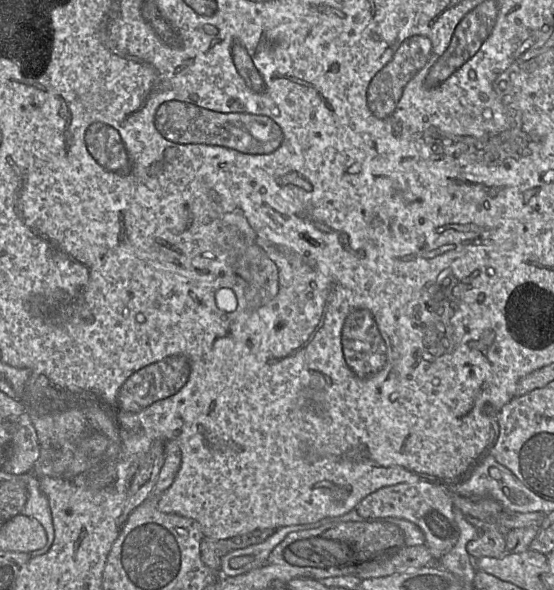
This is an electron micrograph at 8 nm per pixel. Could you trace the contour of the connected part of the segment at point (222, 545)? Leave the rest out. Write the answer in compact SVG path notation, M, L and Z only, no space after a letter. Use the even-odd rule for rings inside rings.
M258 529L229 539L213 540L202 537L200 556L202 562L210 569L220 568L221 558L228 552L263 542L277 529Z

